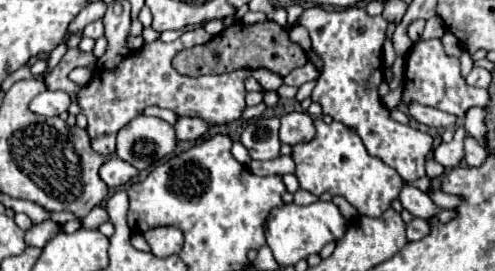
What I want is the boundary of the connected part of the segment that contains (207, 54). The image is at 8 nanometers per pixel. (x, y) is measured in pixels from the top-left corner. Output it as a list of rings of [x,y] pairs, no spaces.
[[[263,21],[255,25],[231,25],[219,35],[215,35],[209,43],[197,45],[191,49],[183,49],[175,59],[173,67],[181,75],[213,75],[213,73],[229,73],[235,69],[257,69],[265,67],[281,77],[285,77],[295,67],[303,67],[307,63],[305,51],[289,39],[289,31],[275,21]]]

